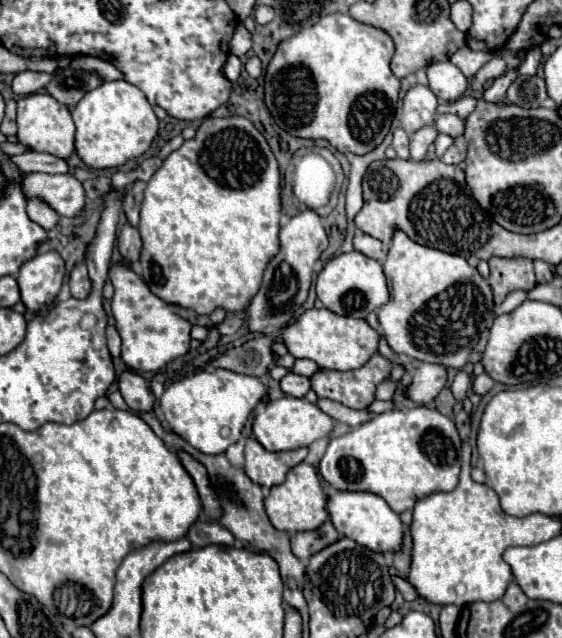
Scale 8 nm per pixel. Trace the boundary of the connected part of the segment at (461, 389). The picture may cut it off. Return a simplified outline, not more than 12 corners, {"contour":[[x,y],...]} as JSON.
{"contour":[[456,374],[450,390],[462,402],[470,388],[470,374]]}

